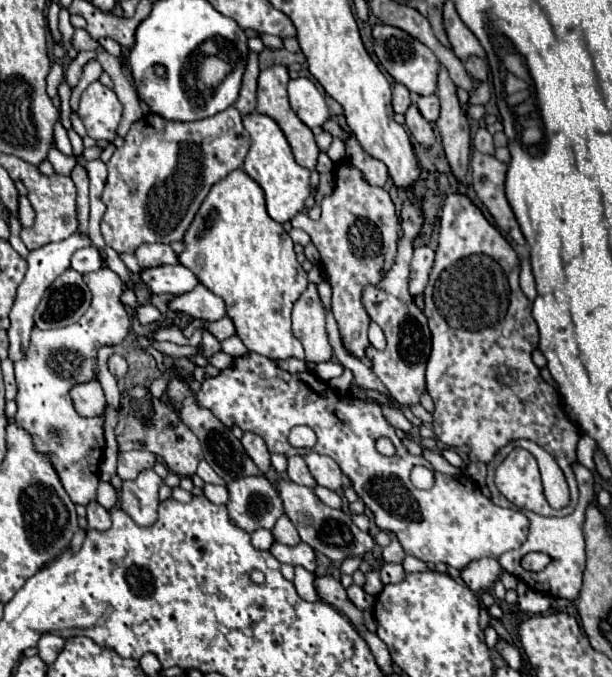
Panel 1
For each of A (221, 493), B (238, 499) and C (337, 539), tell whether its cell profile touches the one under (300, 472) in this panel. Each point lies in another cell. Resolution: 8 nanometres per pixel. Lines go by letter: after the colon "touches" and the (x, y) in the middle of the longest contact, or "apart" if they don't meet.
A: apart
B: apart
C: touches (297, 483)

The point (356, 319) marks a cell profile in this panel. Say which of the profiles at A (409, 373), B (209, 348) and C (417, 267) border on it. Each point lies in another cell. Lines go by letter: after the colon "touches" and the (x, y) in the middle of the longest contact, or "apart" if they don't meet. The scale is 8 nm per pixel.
A: touches (383, 273)
B: apart
C: apart

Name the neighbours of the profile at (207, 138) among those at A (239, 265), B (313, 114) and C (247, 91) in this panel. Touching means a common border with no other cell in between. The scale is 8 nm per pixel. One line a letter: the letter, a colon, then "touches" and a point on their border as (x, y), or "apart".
A: touches (205, 198)
B: apart
C: touches (238, 110)

